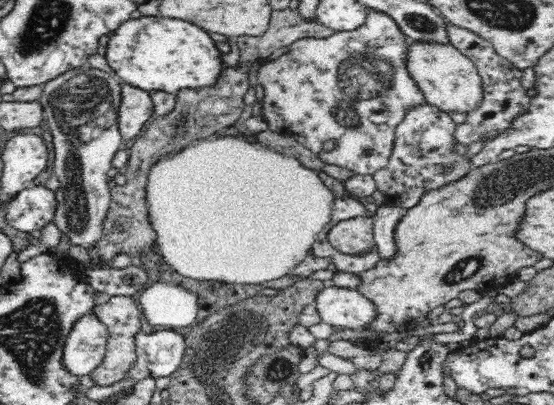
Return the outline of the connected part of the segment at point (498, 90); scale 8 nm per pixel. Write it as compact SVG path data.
M448 22L448 39L450 45L454 46L462 55L472 60L476 66L484 86L484 98L480 106L465 114L465 121L456 125L454 140L470 146L472 142L490 142L496 134L508 130L512 126L516 116L526 112L531 107L531 98L527 91L522 88L522 71L515 68L507 59L500 58L492 44L475 32L451 25Z

